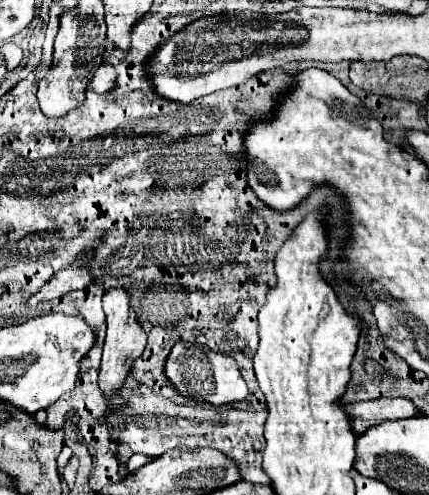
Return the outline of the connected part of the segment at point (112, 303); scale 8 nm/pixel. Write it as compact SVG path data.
M114 287L108 289L102 297L102 305L104 305L104 313L106 313L106 341L104 341L104 353L102 353L102 369L100 369L100 391L106 399L108 411L118 411L120 407L124 407L124 401L118 395L118 389L122 387L122 383L126 381L132 363L144 353L146 347L146 333L142 329L142 325L138 323L136 313L130 307L130 291L124 287Z

